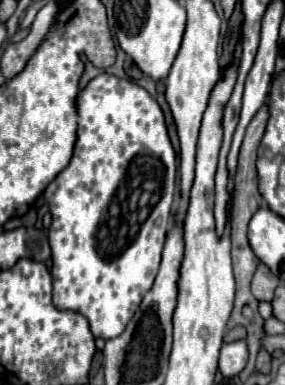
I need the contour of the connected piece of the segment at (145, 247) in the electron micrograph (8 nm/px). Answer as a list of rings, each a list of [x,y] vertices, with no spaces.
[[[99,74],[79,92],[77,112],[79,130],[73,158],[43,194],[53,214],[53,224],[49,228],[53,304],[59,310],[81,312],[89,320],[93,336],[107,340],[125,330],[159,270],[175,200],[177,154],[171,146],[159,104],[147,90],[129,80]]]

